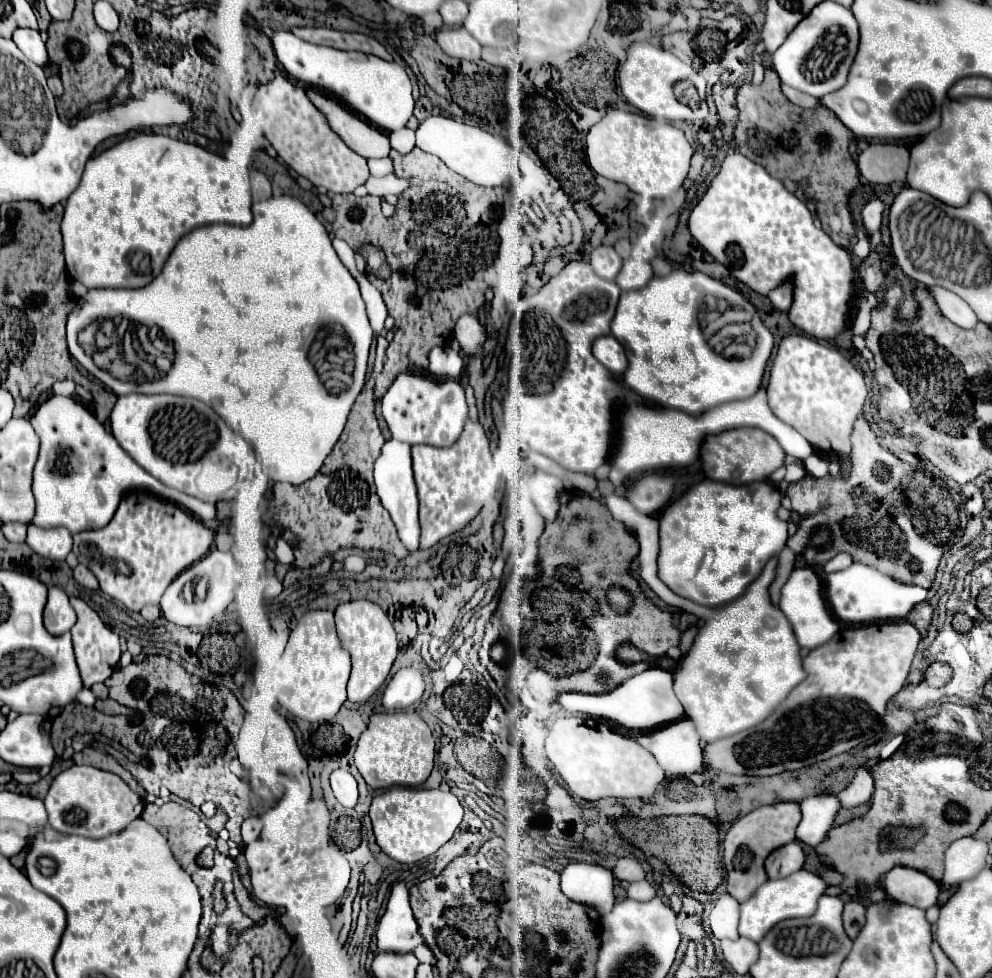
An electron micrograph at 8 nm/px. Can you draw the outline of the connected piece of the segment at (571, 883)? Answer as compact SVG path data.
M570 863L560 877L562 893L576 901L598 909L600 915L612 911L614 875L610 869L594 863Z

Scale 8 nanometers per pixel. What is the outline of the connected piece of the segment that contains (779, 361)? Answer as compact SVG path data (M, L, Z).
M788 335L780 341L776 357L770 369L770 383L766 387L768 405L784 423L794 427L814 449L818 451L834 451L838 455L850 455L852 443L850 433L854 427L856 417L862 413L862 405L866 401L868 389L864 383L862 373L838 351L818 343L806 335Z

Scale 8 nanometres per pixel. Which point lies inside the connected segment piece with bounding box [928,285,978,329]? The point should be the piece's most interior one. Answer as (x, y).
(954, 307)

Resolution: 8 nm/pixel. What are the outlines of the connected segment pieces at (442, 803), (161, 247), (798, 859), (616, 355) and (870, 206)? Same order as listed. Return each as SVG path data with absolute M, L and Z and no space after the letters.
M390 787L386 793L376 795L370 805L370 819L380 849L398 863L416 863L434 855L462 823L464 809L456 795L438 789L406 789Z
M138 135L126 139L86 163L78 189L68 197L62 235L68 273L88 289L94 287L146 287L156 279L176 247L190 231L210 223L252 223L252 197L248 171L198 145L166 135Z
M796 841L774 849L770 853L770 857L764 861L764 869L766 869L768 879L788 877L788 875L800 871L802 865L804 865L804 851Z
M612 335L598 337L592 345L592 351L594 351L594 357L614 375L622 375L626 371L626 365L628 365L626 353L624 353L624 347L616 341L616 337Z
M872 199L870 203L864 205L864 209L862 209L862 221L864 221L864 227L868 229L868 233L874 233L874 231L880 229L882 211L884 211L884 205L878 203L878 199Z

